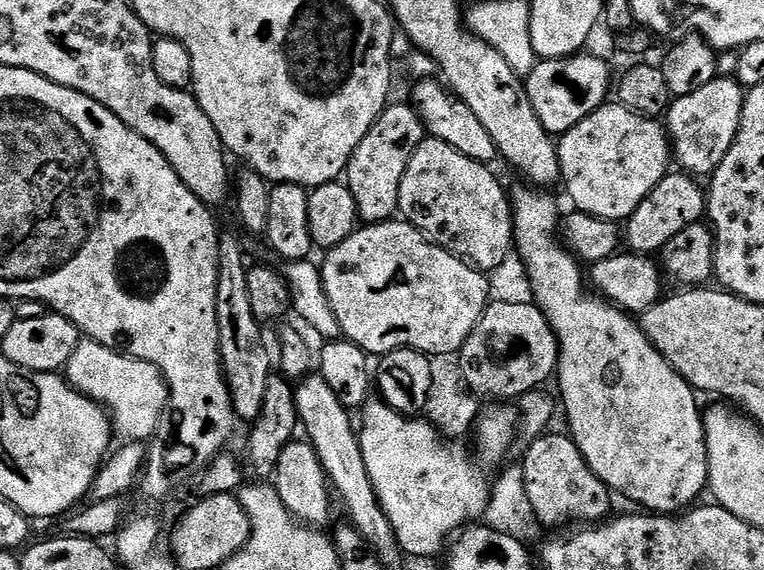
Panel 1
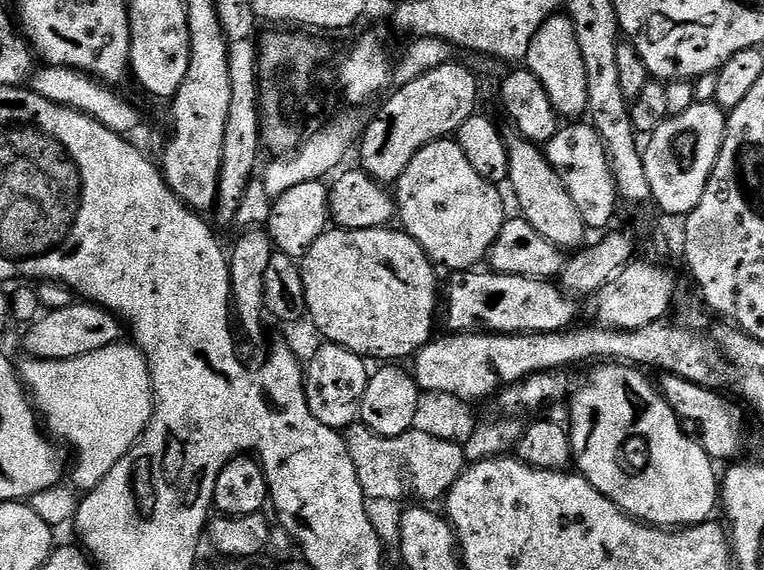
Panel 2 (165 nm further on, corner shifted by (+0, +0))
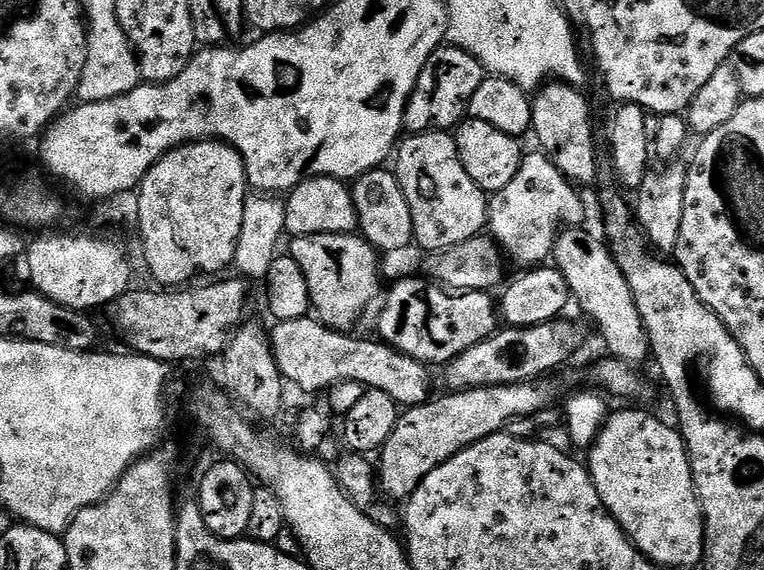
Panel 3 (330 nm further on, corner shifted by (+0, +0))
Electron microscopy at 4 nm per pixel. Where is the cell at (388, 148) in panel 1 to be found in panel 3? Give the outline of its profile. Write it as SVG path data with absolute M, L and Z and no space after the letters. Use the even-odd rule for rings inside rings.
M441 46L430 54L422 74L404 107L404 127L409 133L448 132L468 116L468 103L478 86L486 79L484 68L472 55L461 48Z

